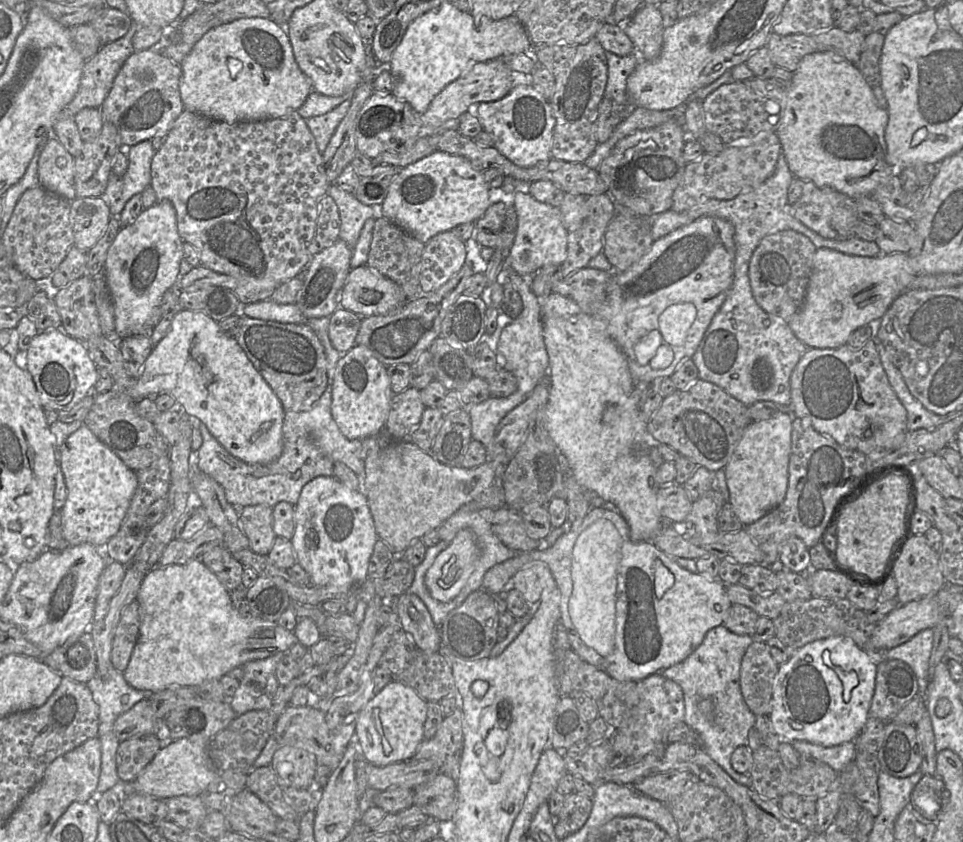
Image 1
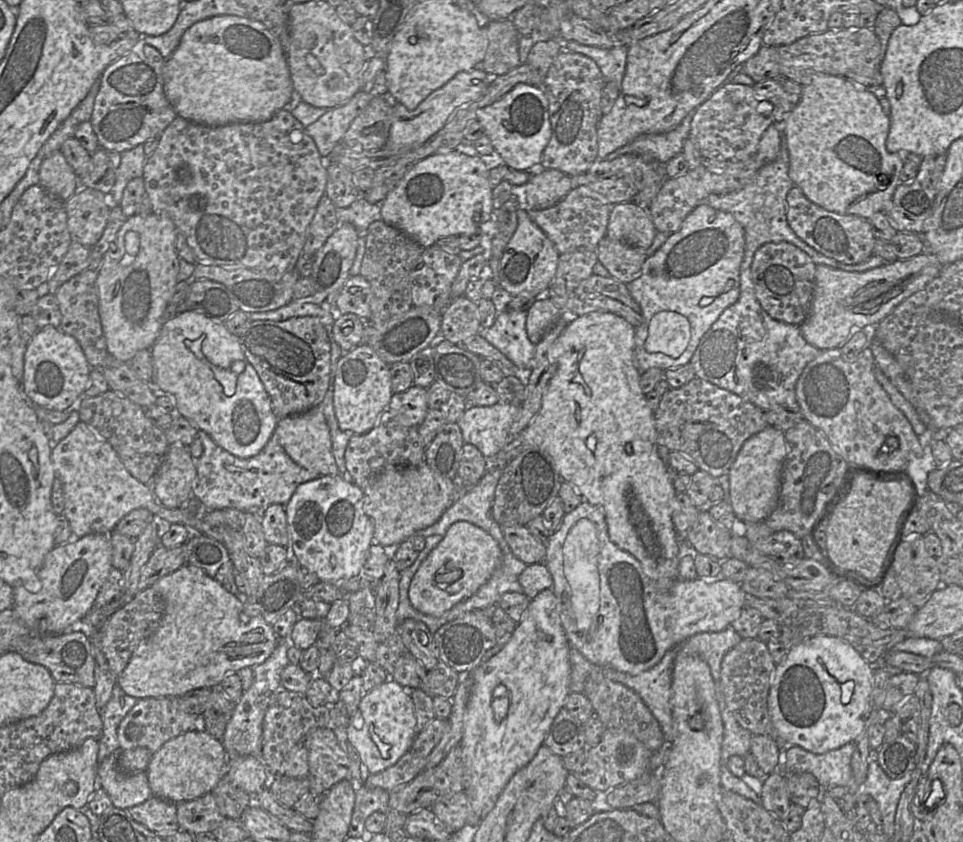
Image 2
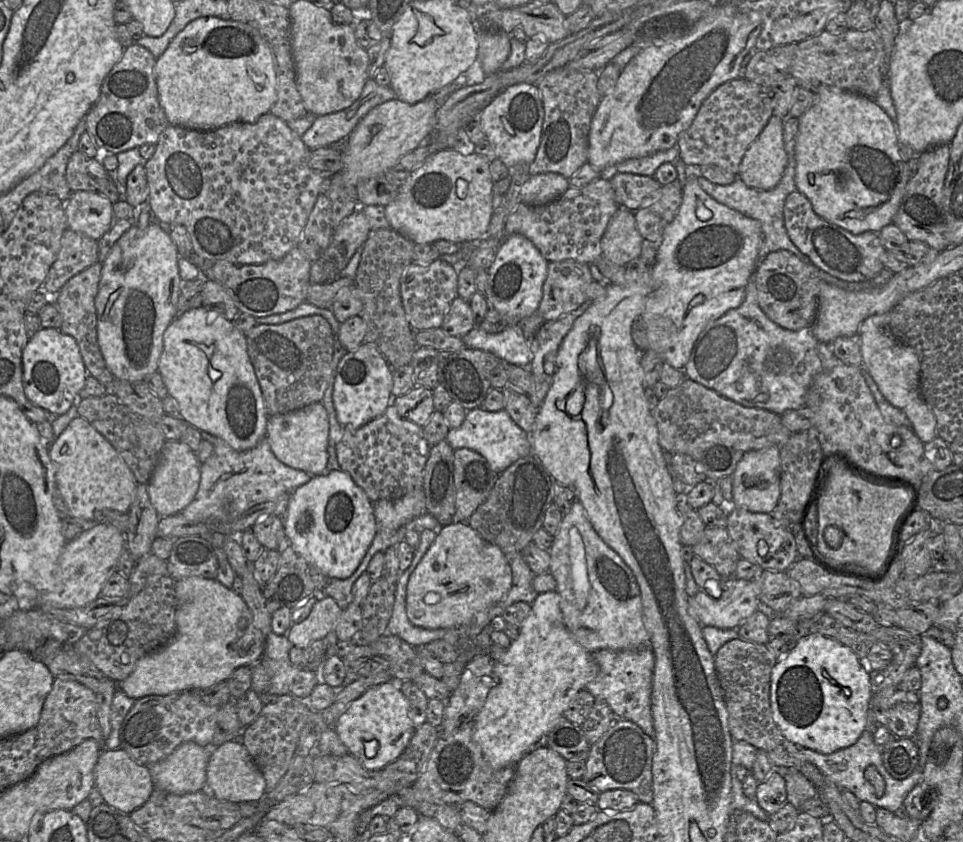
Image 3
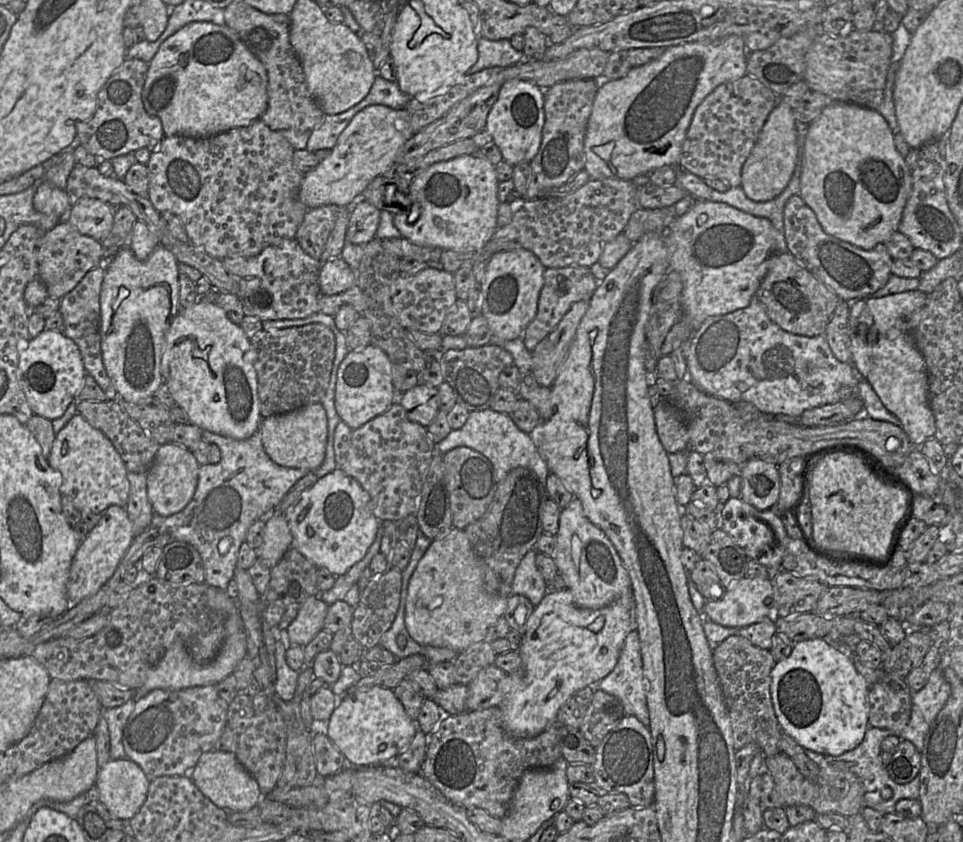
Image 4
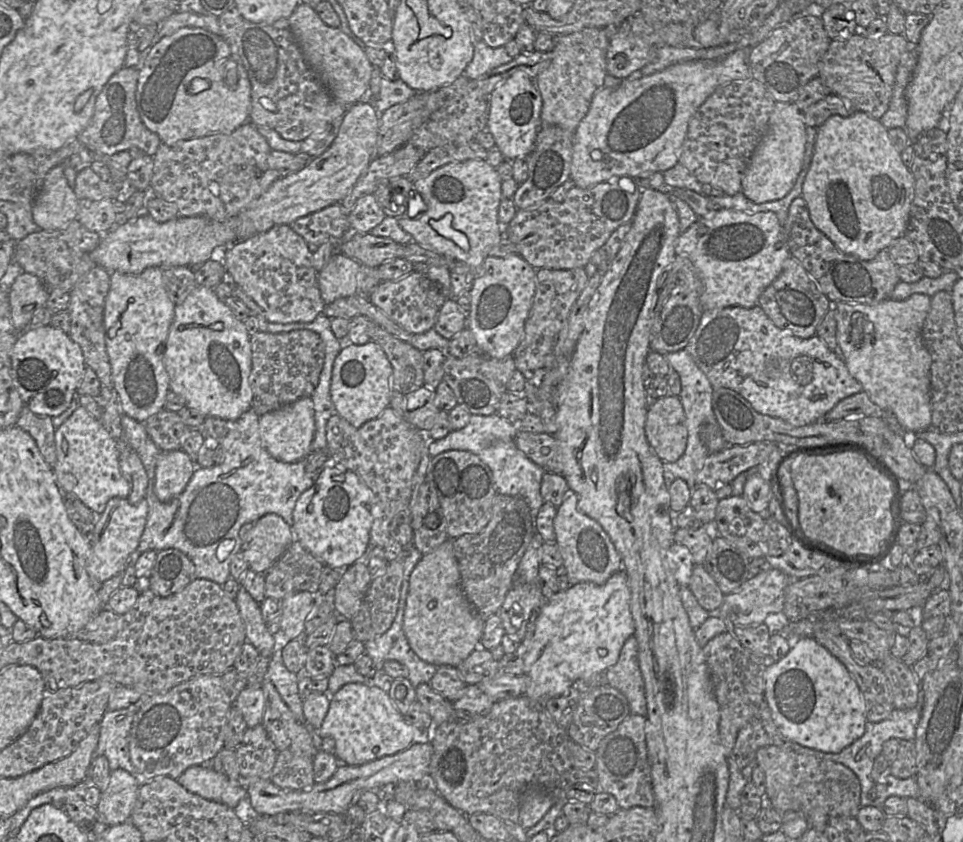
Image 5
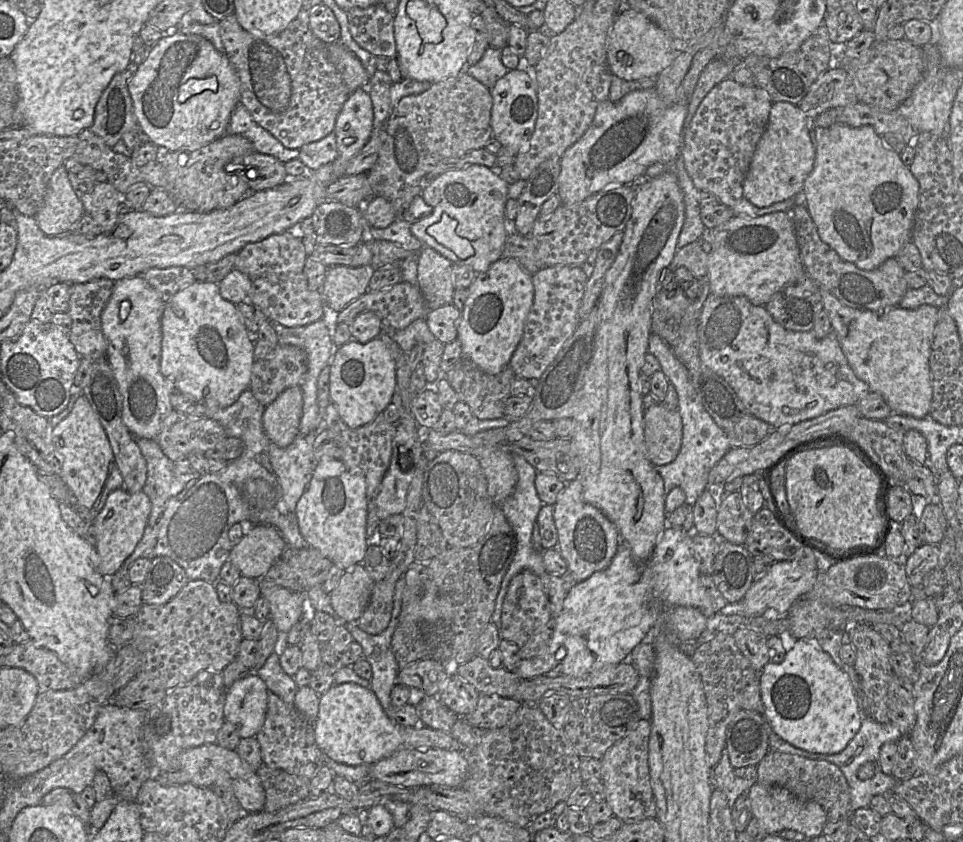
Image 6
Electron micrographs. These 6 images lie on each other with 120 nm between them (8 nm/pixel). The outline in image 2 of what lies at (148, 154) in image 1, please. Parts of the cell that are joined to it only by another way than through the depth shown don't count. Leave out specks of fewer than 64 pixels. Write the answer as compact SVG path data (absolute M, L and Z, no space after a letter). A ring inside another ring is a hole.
M137 145L121 153L120 165L115 170L114 186L109 194L105 194L112 206L120 205L124 189L129 181L143 176L146 159L144 145Z

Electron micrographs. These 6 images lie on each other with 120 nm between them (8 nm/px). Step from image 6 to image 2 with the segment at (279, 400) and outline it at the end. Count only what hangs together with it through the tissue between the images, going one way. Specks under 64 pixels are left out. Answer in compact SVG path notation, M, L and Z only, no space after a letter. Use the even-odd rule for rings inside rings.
M319 407L285 418L279 418L273 434L278 436L278 442L287 455L301 467L321 476L340 474L332 452L330 429Z

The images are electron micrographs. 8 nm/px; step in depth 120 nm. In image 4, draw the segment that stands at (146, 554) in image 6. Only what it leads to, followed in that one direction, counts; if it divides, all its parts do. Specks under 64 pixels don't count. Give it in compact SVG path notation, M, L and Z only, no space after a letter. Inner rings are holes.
M202 430L202 437L219 447L220 461L217 464L200 465L198 483L191 501L183 510L170 516L154 513L150 527L165 530L172 541L184 541L192 545L202 559L204 583L225 590L234 578L237 554L248 528L256 520L277 512L286 493L308 471L274 463L264 450L259 430L244 440L208 430Z

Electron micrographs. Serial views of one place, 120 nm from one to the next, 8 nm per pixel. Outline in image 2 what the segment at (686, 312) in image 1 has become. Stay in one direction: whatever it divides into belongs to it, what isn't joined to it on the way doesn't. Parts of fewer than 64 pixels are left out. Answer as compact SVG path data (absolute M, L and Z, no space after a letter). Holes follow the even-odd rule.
M674 311L656 313L649 323L648 331L645 349L649 352L661 352L670 357L680 356L691 336L689 320Z

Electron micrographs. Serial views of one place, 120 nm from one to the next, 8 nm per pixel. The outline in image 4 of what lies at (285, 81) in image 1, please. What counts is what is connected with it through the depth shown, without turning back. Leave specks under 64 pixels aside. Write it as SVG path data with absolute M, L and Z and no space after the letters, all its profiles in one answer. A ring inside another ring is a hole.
M195 21L168 37L149 62L142 88L146 112L161 120L164 136L182 135L207 138L227 130L249 126L259 119L268 106L268 76L259 59L226 25Z

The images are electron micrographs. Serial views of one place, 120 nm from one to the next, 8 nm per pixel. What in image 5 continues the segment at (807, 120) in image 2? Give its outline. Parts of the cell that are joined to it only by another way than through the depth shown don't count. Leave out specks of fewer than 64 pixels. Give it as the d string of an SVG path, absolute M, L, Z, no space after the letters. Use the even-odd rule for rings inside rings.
M854 111L848 117L839 115L830 116L817 128L817 134L813 147L811 163L802 184L801 197L806 203L810 220L813 225L823 233L842 253L855 256L864 261L872 260L878 252L889 247L897 238L906 235L906 229L910 218L910 207L914 196L914 177L902 162L901 154L895 149L888 136L888 130L876 120L864 112Z

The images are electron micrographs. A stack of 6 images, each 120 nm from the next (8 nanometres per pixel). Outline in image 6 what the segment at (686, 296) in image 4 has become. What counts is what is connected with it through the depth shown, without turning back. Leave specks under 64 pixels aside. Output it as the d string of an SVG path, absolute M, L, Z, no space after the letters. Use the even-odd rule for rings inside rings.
M775 211L758 217L734 215L715 228L705 228L700 239L711 245L707 260L710 294L743 296L753 305L765 306L784 287L808 276L790 213Z

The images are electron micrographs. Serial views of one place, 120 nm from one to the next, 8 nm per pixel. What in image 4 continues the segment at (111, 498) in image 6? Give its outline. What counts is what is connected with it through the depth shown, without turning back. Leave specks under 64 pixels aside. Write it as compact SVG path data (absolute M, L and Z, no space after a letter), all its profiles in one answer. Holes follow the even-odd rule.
M111 505L101 515L98 524L79 544L70 567L67 597L71 606L95 594L114 574L118 564L134 540L133 525L126 508Z

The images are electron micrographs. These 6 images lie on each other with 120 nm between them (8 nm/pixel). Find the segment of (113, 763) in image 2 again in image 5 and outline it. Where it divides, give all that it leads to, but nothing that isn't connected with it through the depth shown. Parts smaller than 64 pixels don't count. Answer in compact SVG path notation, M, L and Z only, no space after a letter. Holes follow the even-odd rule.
M111 771L108 787L101 793L96 806L101 821L113 826L130 820L139 787L139 782L129 772Z

